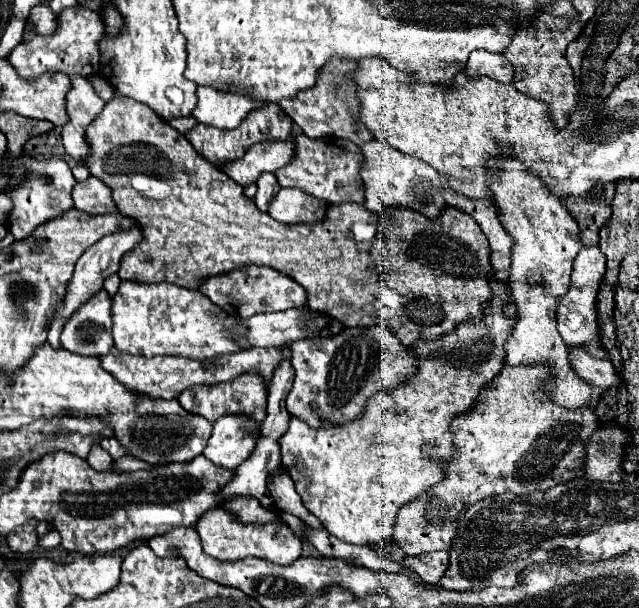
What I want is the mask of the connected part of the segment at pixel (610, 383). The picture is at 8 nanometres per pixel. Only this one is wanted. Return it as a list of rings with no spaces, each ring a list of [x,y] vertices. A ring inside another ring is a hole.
[[[569,348],[571,366],[579,378],[595,384],[599,388],[615,388],[619,386],[619,376],[615,366],[609,360],[595,360],[581,348]]]

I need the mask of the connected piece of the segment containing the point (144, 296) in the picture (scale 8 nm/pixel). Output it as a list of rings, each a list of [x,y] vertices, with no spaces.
[[[123,280],[111,306],[113,340],[119,350],[135,356],[183,356],[193,360],[213,360],[221,354],[239,352],[239,340],[227,340],[223,332],[235,328],[239,318],[223,312],[199,290],[185,290],[175,284],[139,284]]]

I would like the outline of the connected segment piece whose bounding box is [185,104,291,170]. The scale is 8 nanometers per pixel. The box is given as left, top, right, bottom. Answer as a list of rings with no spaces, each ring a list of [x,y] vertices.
[[[265,104],[265,106],[249,112],[247,118],[239,124],[239,128],[233,128],[233,130],[219,130],[219,128],[213,128],[213,126],[197,124],[193,130],[189,130],[185,134],[185,138],[191,142],[191,146],[195,146],[195,150],[207,162],[217,166],[219,170],[223,170],[227,162],[233,162],[233,160],[241,158],[253,144],[273,140],[273,138],[275,140],[285,140],[287,136],[291,136],[291,118],[277,104]]]

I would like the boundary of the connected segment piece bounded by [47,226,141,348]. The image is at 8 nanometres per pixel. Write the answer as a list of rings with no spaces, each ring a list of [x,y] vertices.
[[[135,226],[135,228],[131,228],[131,230],[123,232],[123,234],[109,234],[109,236],[101,238],[97,244],[93,244],[93,246],[79,258],[79,262],[77,262],[77,266],[75,266],[75,272],[73,272],[73,278],[71,278],[71,282],[67,284],[67,292],[65,292],[63,304],[59,306],[59,312],[55,314],[55,324],[49,326],[49,338],[47,338],[47,340],[51,342],[53,348],[59,348],[59,346],[61,346],[61,344],[59,344],[59,336],[61,336],[63,324],[75,314],[75,310],[79,310],[79,308],[83,306],[83,302],[87,302],[87,300],[93,296],[93,292],[97,292],[97,290],[103,288],[103,282],[105,282],[107,276],[117,274],[121,256],[123,256],[125,252],[129,252],[139,240],[141,240],[141,228]]]

